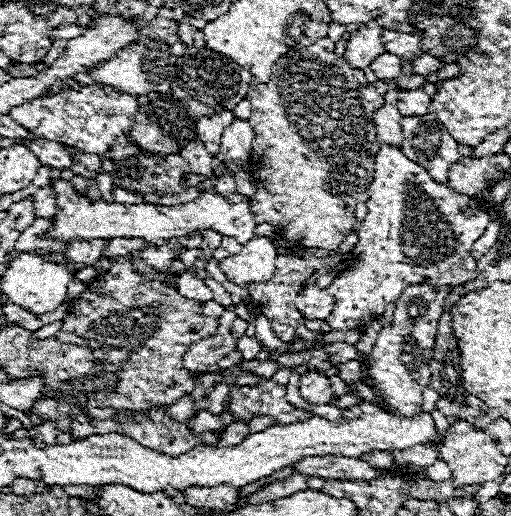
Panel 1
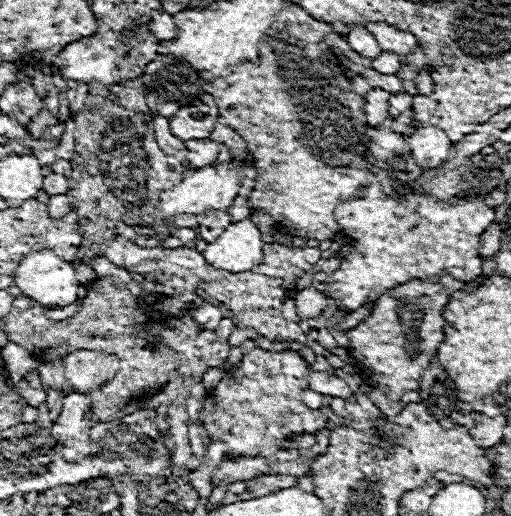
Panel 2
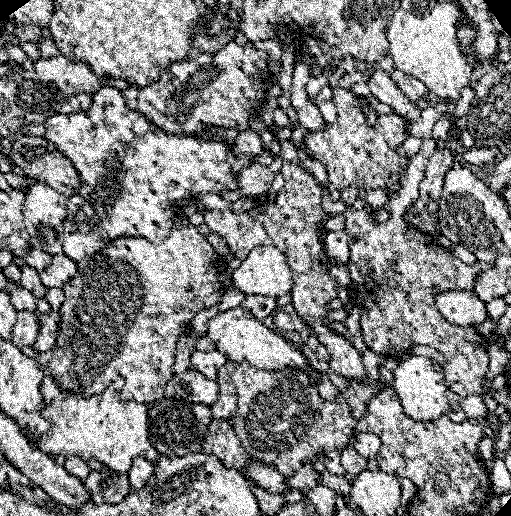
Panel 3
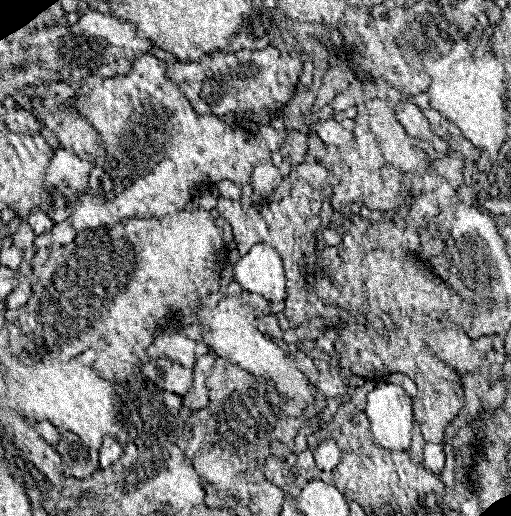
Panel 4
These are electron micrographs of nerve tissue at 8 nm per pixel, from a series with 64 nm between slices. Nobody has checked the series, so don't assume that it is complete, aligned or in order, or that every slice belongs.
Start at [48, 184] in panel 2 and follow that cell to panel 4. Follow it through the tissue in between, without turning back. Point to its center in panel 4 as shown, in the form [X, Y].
[306, 465]

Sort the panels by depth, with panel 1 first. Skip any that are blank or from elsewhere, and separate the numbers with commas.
1, 4, 3, 2

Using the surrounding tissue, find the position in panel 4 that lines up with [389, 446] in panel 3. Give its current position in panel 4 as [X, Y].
[346, 465]

